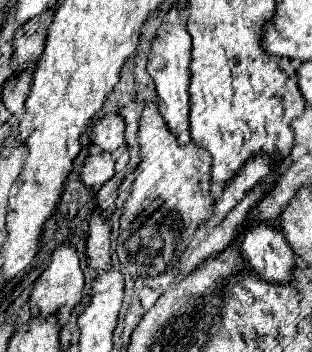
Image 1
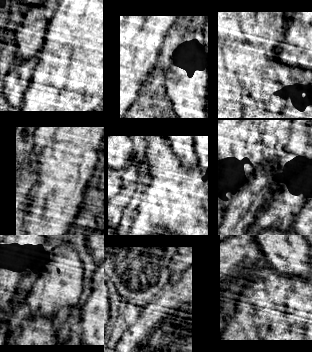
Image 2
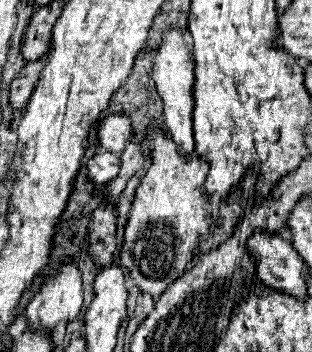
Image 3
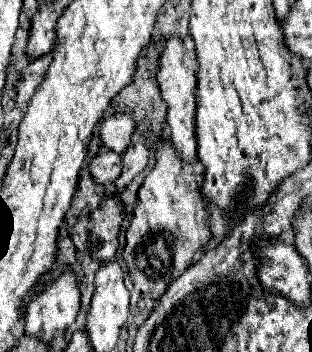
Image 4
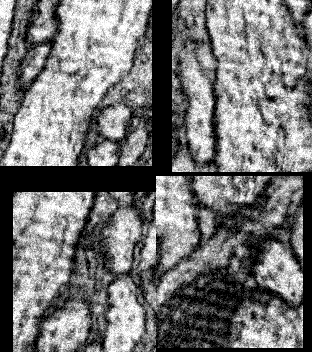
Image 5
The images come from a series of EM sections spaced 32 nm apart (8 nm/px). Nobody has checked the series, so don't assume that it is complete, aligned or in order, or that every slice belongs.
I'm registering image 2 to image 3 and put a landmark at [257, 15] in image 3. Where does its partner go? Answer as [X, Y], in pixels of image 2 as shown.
[266, 27]

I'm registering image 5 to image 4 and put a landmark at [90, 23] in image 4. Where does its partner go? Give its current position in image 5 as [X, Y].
[85, 13]

